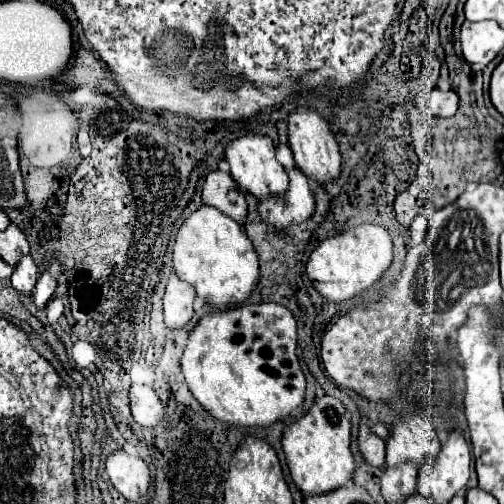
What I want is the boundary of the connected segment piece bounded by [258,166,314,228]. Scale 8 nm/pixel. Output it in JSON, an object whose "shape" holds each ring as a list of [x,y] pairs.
{"shape":[[[296,166],[288,168],[288,178],[290,178],[290,188],[282,196],[270,196],[260,202],[260,216],[276,226],[276,228],[286,228],[290,224],[300,224],[310,218],[314,212],[314,196],[308,184],[308,178],[298,172]]]}

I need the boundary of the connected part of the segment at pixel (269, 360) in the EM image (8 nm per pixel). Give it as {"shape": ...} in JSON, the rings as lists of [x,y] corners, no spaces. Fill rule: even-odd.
{"shape":[[[260,302],[204,314],[190,332],[180,362],[194,398],[212,416],[230,426],[270,426],[302,406],[306,380],[296,356],[296,320],[288,308],[282,308],[282,304]]]}

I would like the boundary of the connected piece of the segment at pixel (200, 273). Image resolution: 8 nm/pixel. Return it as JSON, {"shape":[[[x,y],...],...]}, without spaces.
{"shape":[[[200,204],[200,208],[180,226],[172,256],[178,278],[192,284],[196,294],[214,306],[244,302],[258,284],[258,254],[244,228],[230,216],[206,204]]]}

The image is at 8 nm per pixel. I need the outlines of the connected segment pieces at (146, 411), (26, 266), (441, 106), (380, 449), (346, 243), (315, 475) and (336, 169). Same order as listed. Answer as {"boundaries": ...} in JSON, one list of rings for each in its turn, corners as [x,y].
{"boundaries":[[[[132,384],[128,398],[130,398],[130,412],[134,422],[148,428],[160,424],[160,420],[164,418],[164,406],[150,386]]],[[[22,256],[18,268],[12,274],[14,290],[20,292],[22,296],[32,296],[36,280],[38,280],[38,268],[36,268],[32,256]]],[[[432,88],[430,90],[430,98],[428,98],[428,114],[432,116],[454,116],[458,110],[458,94],[454,90],[442,92],[440,88]]],[[[360,424],[360,432],[358,432],[358,450],[364,458],[366,464],[370,466],[384,466],[384,440],[378,438],[376,434],[370,432],[370,428],[364,424]]],[[[360,224],[352,230],[346,230],[338,236],[322,240],[310,254],[306,264],[306,274],[312,280],[314,288],[332,302],[350,300],[356,294],[362,294],[388,270],[392,262],[392,238],[386,228],[378,224]]],[[[324,394],[322,398],[316,398],[302,418],[286,426],[282,448],[294,484],[308,496],[330,492],[352,480],[354,458],[350,452],[350,420],[346,408],[334,396]]],[[[296,108],[288,116],[288,142],[294,152],[294,162],[296,166],[312,180],[318,184],[326,180],[336,180],[340,174],[340,152],[338,152],[338,142],[328,126],[328,122],[310,108]]]]}

